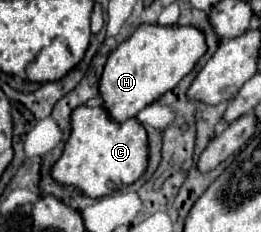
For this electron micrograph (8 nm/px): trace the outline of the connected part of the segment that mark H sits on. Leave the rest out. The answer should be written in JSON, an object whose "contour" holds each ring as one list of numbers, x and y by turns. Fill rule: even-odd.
{"contour":[[141,24,123,44,119,44,107,58,99,92,109,108,111,118,129,120,145,106,159,100,185,78,199,58,207,52,205,32,197,26,159,26]]}

